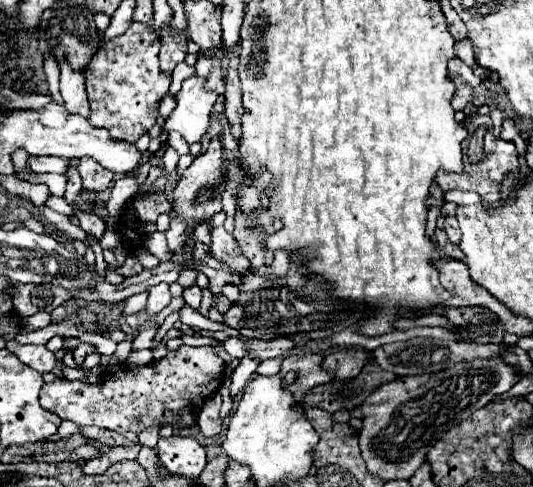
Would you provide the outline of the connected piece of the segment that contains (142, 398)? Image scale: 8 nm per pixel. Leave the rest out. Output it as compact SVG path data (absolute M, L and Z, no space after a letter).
M182 345L158 361L136 369L122 369L122 375L106 371L100 383L68 381L62 377L54 383L44 383L40 405L80 427L96 425L110 431L132 431L136 435L152 425L184 429L196 425L198 407L218 391L224 379L224 361L214 353L214 347Z

